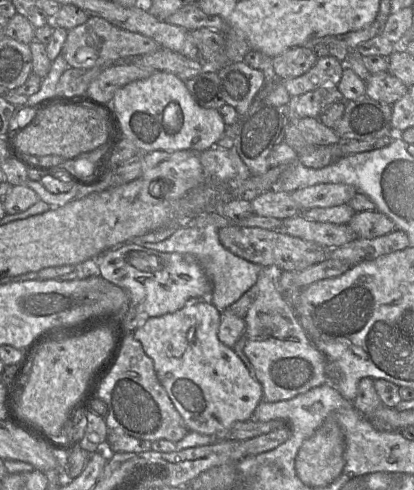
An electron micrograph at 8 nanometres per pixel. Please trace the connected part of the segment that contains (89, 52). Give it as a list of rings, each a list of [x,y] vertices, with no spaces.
[[[90,16],[83,24],[68,30],[61,55],[70,67],[91,68],[152,53],[160,48],[161,45],[150,37],[122,29],[102,17]]]

